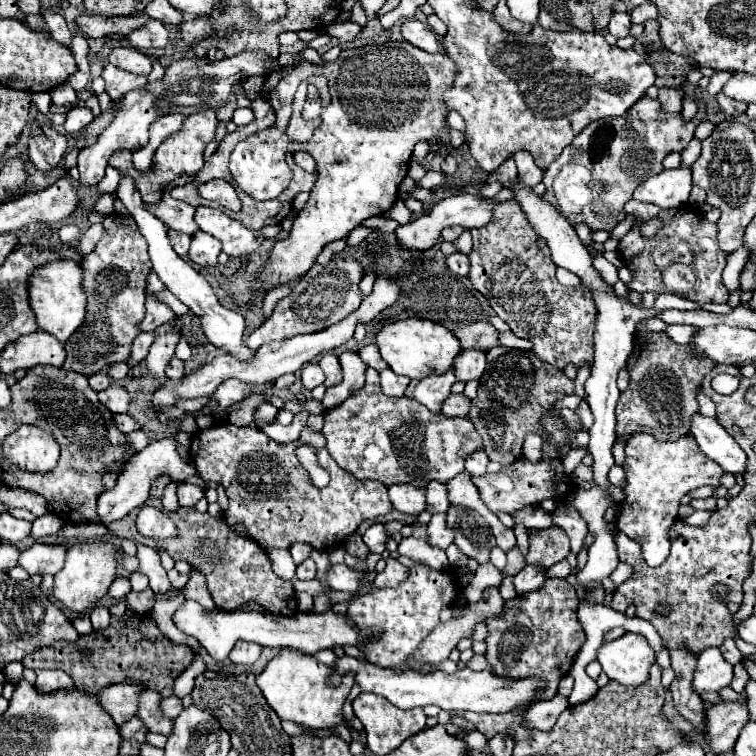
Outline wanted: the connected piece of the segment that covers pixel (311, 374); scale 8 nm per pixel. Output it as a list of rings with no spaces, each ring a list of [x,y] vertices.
[[[309,362],[309,364],[303,366],[303,370],[301,370],[301,380],[303,380],[303,386],[305,386],[307,390],[313,390],[315,386],[323,384],[325,374],[323,374],[323,370],[319,368],[317,362]]]

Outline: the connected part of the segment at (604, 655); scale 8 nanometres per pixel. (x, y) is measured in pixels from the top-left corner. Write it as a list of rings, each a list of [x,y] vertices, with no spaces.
[[[627,632],[617,640],[605,642],[597,652],[597,662],[611,680],[625,686],[639,686],[649,678],[655,652],[641,634]]]

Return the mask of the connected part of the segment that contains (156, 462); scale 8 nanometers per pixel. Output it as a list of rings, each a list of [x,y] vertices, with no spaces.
[[[185,412],[183,418],[179,418],[175,422],[175,428],[177,432],[169,434],[169,436],[163,436],[159,440],[153,440],[147,448],[143,448],[141,452],[135,454],[135,458],[129,462],[129,466],[125,466],[125,470],[119,474],[113,490],[105,490],[101,496],[99,496],[99,502],[97,502],[97,510],[99,510],[99,518],[103,518],[103,524],[107,522],[113,522],[113,520],[119,520],[123,518],[125,514],[129,514],[131,510],[139,508],[147,496],[149,496],[149,486],[151,486],[151,480],[161,476],[161,474],[169,474],[171,480],[175,482],[185,482],[189,476],[195,474],[195,464],[193,462],[185,462],[179,452],[177,452],[177,434],[179,432],[187,432],[187,434],[193,434],[197,430],[197,424],[195,424],[195,412]]]

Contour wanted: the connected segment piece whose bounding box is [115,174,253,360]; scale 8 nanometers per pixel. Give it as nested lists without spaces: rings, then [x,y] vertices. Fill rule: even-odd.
[[[123,174],[123,180],[117,188],[117,198],[127,206],[127,210],[131,212],[133,220],[137,222],[137,228],[139,232],[143,234],[143,238],[147,240],[149,244],[149,256],[151,256],[151,264],[153,264],[153,270],[157,272],[157,276],[161,278],[161,282],[165,284],[165,288],[169,292],[173,292],[199,320],[201,320],[201,326],[203,326],[203,332],[207,336],[207,340],[217,346],[217,348],[223,348],[227,350],[229,354],[233,354],[235,358],[251,358],[253,350],[249,350],[243,342],[243,330],[245,330],[245,322],[243,322],[243,316],[239,312],[233,312],[233,310],[227,310],[219,304],[219,300],[215,298],[209,282],[205,280],[205,276],[201,272],[197,272],[191,264],[187,264],[183,258],[179,258],[175,254],[175,250],[171,248],[169,244],[169,236],[167,236],[167,226],[155,218],[147,208],[145,208],[145,202],[141,200],[139,192],[135,190],[135,184],[131,182],[131,178],[127,178],[127,174]]]

